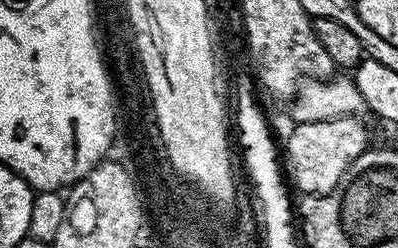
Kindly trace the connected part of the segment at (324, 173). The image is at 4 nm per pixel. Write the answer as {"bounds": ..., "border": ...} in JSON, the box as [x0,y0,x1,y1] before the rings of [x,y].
{"bounds":[283,116,370,196],"border":[[[340,116],[334,120],[307,122],[294,127],[285,144],[285,154],[283,150],[283,168],[288,179],[293,179],[298,193],[322,196],[335,190],[351,162],[370,147],[369,132],[359,121],[357,116]]]}

